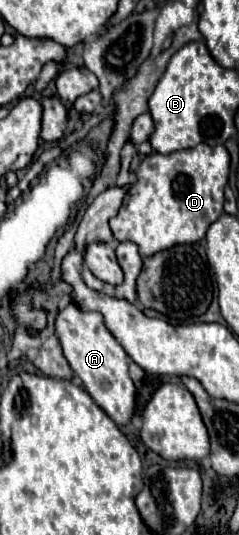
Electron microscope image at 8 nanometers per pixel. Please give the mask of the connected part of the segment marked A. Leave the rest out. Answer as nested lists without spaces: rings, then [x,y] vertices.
[[[69,302],[67,308],[59,310],[55,330],[61,340],[63,354],[69,366],[83,380],[85,390],[91,394],[97,406],[117,426],[129,424],[133,418],[133,410],[135,410],[135,384],[129,378],[127,354],[125,350],[121,350],[121,344],[113,338],[113,334],[105,330],[105,324],[101,322],[101,314],[83,312],[77,306],[73,306],[73,302]]]

